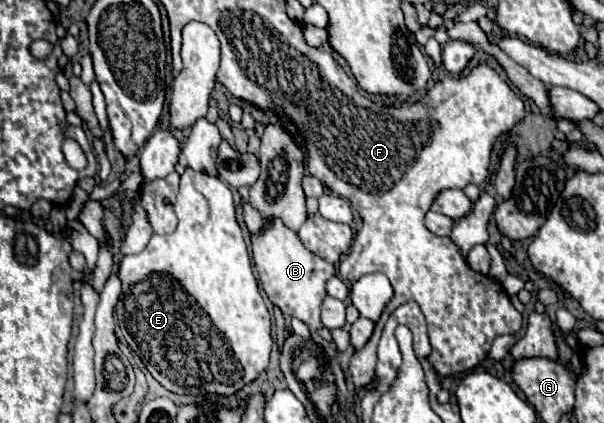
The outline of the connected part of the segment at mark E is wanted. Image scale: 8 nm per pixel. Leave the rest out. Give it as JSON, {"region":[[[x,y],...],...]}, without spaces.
{"region":[[[185,169],[185,173],[181,175],[181,189],[177,195],[177,203],[175,203],[175,213],[179,215],[179,225],[171,235],[153,235],[149,245],[137,253],[137,255],[125,255],[119,261],[119,279],[123,285],[121,297],[115,305],[115,315],[117,315],[117,323],[119,329],[125,337],[125,341],[129,343],[129,347],[141,357],[143,365],[147,367],[147,371],[171,393],[177,395],[187,395],[187,393],[209,393],[209,395],[221,395],[221,397],[231,397],[237,391],[241,391],[245,385],[253,383],[269,365],[269,353],[271,353],[271,319],[269,319],[269,311],[263,303],[263,297],[259,293],[259,285],[257,279],[253,277],[251,271],[251,263],[249,263],[249,255],[247,255],[247,245],[243,241],[243,233],[235,221],[235,205],[233,205],[233,195],[229,191],[229,187],[219,179],[219,177],[211,177],[205,173],[197,173],[193,169]]]}

